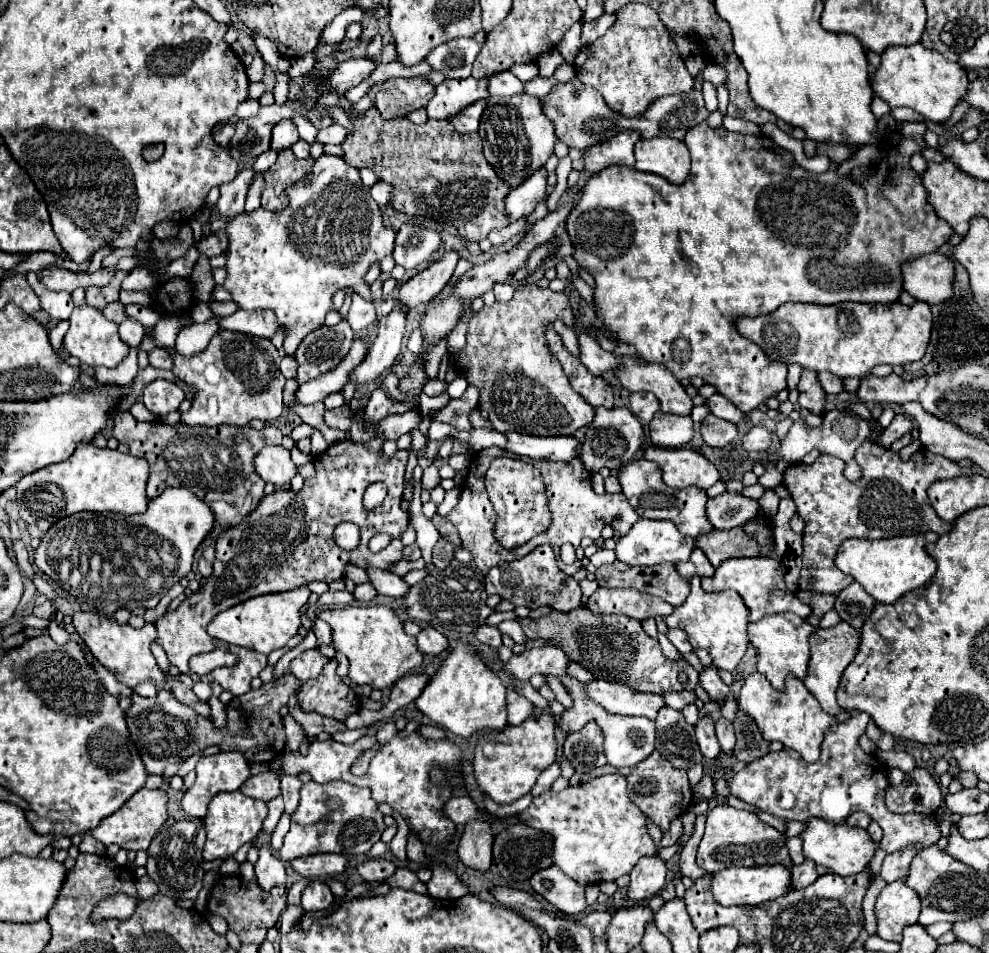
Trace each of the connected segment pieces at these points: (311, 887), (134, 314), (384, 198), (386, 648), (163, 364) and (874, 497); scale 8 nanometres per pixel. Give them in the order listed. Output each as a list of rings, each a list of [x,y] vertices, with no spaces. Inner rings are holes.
[[[312,880],[302,892],[302,908],[306,912],[324,912],[334,902],[334,894],[322,880]]]
[[[132,304],[132,306],[126,306],[126,314],[134,320],[138,320],[146,330],[152,328],[158,320],[160,320],[160,314],[150,308],[150,306],[138,306],[138,304]]]
[[[382,180],[376,182],[376,184],[372,184],[370,194],[372,194],[372,198],[378,202],[380,208],[384,208],[384,206],[390,204],[390,190],[392,190],[392,186],[386,184],[386,182],[382,182]]]
[[[344,606],[318,614],[332,628],[332,646],[350,660],[348,678],[358,686],[372,686],[388,692],[400,676],[422,666],[424,656],[416,648],[416,638],[404,632],[394,610],[386,606]]]
[[[154,348],[150,352],[150,366],[170,370],[172,368],[172,354],[166,348]]]
[[[864,442],[858,450],[854,460],[858,462],[858,466],[862,468],[862,478],[856,482],[850,482],[844,476],[844,468],[846,464],[834,456],[822,454],[818,456],[818,460],[810,466],[806,464],[796,464],[790,466],[784,472],[784,484],[788,486],[788,490],[792,492],[792,498],[798,506],[798,516],[806,522],[806,530],[804,530],[804,552],[802,552],[802,572],[800,572],[800,580],[798,580],[798,588],[800,590],[808,590],[808,592],[818,592],[818,594],[838,594],[842,588],[846,588],[848,584],[852,584],[850,576],[842,574],[840,570],[834,568],[834,556],[838,546],[848,540],[848,538],[868,538],[868,540],[876,540],[876,538],[892,538],[892,536],[910,536],[910,534],[924,534],[924,532],[936,532],[938,536],[948,534],[954,524],[948,524],[944,520],[940,520],[940,516],[934,512],[934,508],[928,502],[926,490],[930,488],[930,484],[934,484],[936,480],[944,480],[944,478],[956,478],[962,474],[970,474],[968,468],[960,468],[956,462],[944,458],[944,456],[936,456],[932,452],[916,452],[908,462],[902,462],[898,458],[896,452],[882,448],[876,442]],[[810,578],[816,578],[816,584],[808,584]]]

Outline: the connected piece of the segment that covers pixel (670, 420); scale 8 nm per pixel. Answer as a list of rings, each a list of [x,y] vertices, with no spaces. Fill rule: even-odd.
[[[658,410],[648,428],[652,444],[662,448],[682,448],[694,438],[694,424],[690,416],[672,416]]]

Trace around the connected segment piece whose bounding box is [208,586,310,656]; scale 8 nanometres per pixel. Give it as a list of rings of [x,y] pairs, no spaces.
[[[306,586],[290,590],[290,592],[278,592],[278,594],[266,594],[266,596],[256,596],[240,606],[232,606],[218,614],[210,624],[208,624],[208,634],[224,640],[228,644],[252,648],[262,654],[270,654],[272,650],[284,648],[286,642],[298,634],[300,630],[300,608],[308,602],[310,590]]]

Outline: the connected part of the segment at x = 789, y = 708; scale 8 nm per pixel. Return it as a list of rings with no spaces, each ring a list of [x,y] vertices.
[[[754,672],[744,680],[744,686],[738,696],[738,706],[744,714],[752,716],[756,726],[760,728],[762,736],[768,742],[782,742],[786,748],[796,750],[806,762],[816,762],[820,756],[820,744],[824,732],[836,722],[836,716],[824,712],[818,700],[808,692],[802,680],[788,676],[784,692],[778,692],[770,686],[764,674]]]

